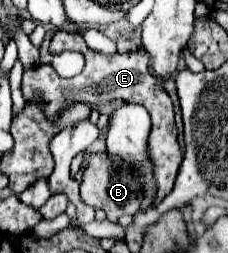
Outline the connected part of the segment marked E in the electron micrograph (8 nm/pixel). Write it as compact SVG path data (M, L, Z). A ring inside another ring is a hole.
M56 31L52 41L50 41L50 53L58 55L62 51L78 51L84 55L84 71L76 77L62 79L52 65L38 65L30 71L24 71L22 79L22 93L26 99L32 99L36 93L42 95L42 99L48 103L48 115L56 115L56 111L62 109L62 105L68 105L72 101L82 101L82 103L100 103L100 101L132 101L140 103L148 109L152 117L152 131L148 137L148 157L152 163L152 173L156 179L158 187L158 197L164 197L172 191L180 161L182 161L182 149L178 143L178 129L174 121L174 105L170 95L164 91L162 83L158 81L156 75L150 73L150 55L144 49L132 51L132 53L96 53L90 47L86 47L84 39L80 39L78 33L66 33L66 31Z

